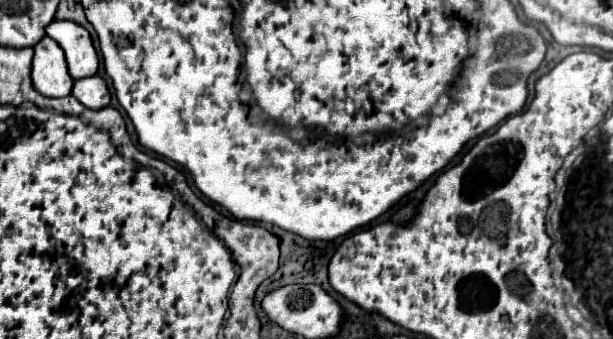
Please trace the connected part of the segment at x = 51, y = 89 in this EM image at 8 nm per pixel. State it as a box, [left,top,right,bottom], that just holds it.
[33,37,73,97]

